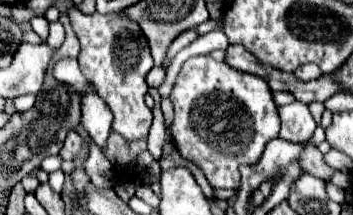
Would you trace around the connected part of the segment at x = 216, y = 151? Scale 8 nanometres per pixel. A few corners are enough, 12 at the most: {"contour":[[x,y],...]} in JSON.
{"contour":[[190,57],[170,93],[178,153],[240,187],[278,137],[260,77]]}

